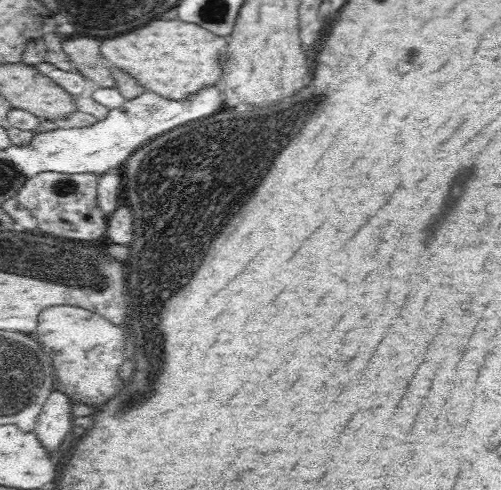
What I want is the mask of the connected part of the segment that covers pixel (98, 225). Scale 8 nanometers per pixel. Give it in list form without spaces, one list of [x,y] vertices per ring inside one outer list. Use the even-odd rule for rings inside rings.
[[[39,172],[22,182],[16,198],[24,208],[30,210],[40,231],[77,241],[99,239],[106,233],[108,216],[97,201],[98,175],[93,172]]]

